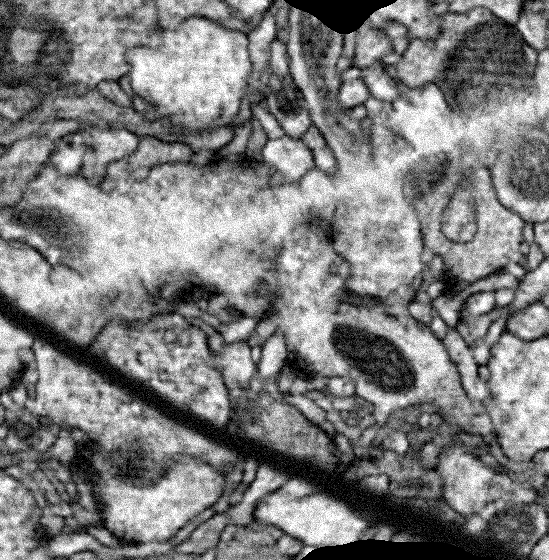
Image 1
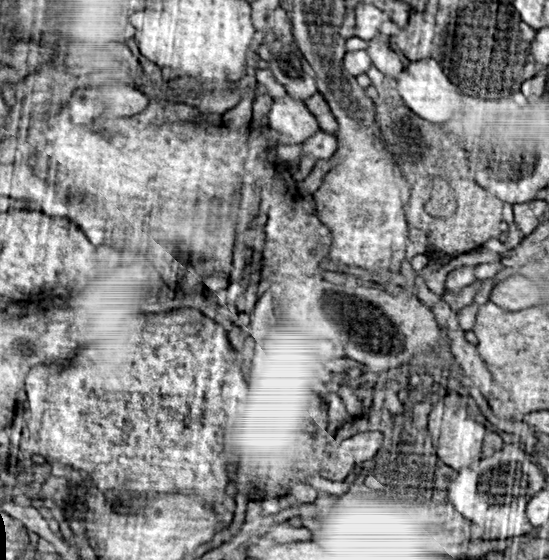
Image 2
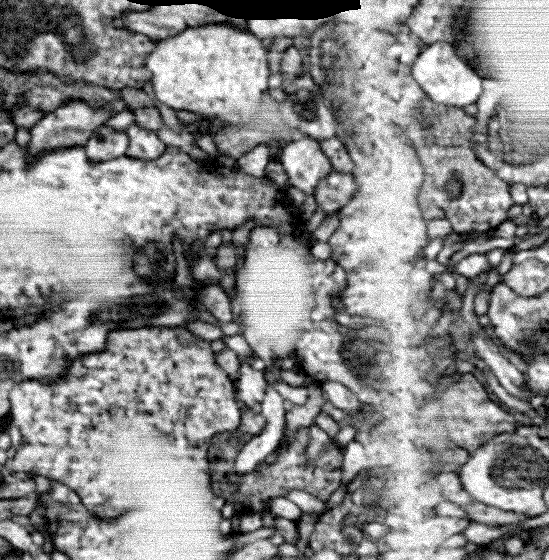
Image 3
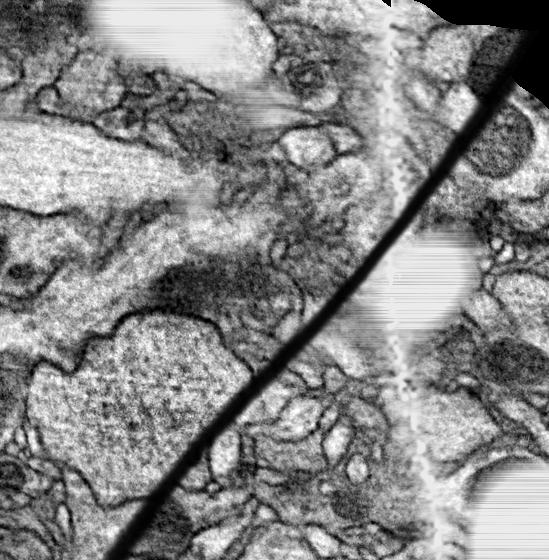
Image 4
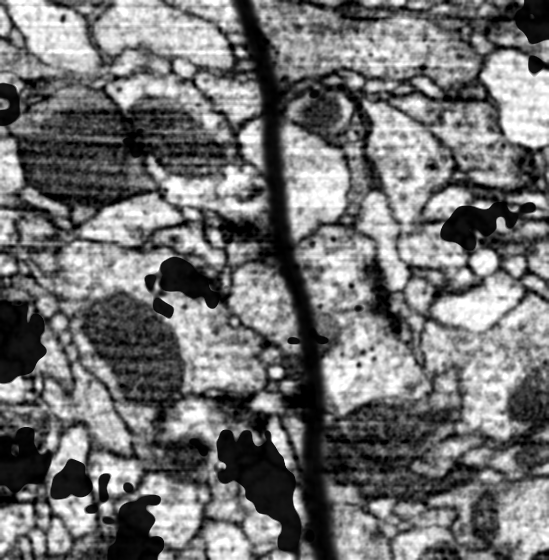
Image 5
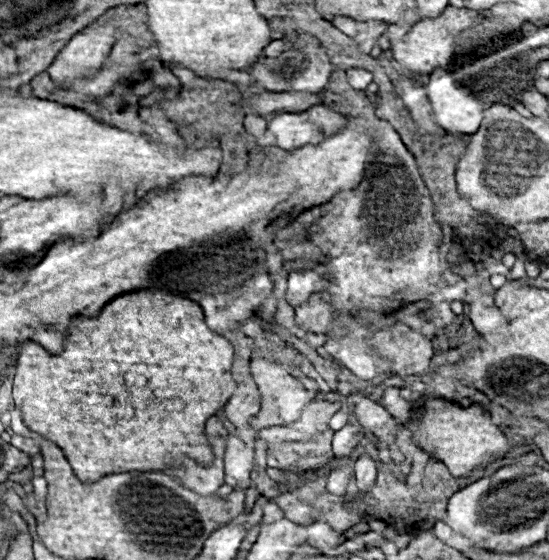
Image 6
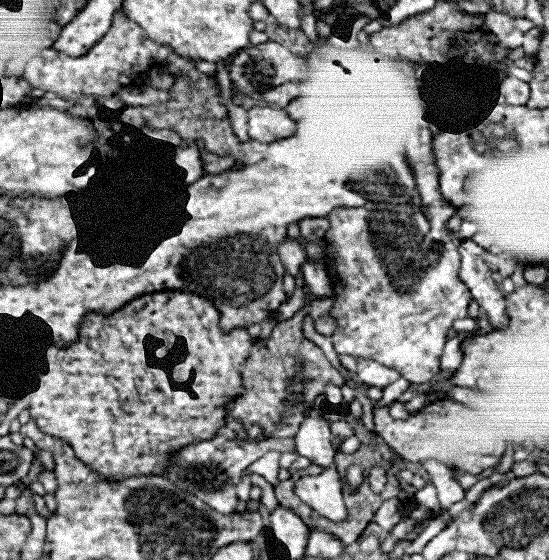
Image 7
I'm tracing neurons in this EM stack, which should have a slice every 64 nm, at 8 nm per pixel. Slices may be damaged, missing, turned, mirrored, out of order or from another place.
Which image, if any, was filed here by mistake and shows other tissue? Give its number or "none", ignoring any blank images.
5

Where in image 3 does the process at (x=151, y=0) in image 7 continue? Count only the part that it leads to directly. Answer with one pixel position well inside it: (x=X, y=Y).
(x=220, y=71)

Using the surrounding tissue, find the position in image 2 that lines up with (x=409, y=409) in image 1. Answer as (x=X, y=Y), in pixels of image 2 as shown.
(x=400, y=370)

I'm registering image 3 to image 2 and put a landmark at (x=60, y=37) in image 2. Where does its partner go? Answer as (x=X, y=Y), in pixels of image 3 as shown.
(x=75, y=81)

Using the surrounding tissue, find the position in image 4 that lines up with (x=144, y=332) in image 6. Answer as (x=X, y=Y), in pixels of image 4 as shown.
(x=160, y=353)

